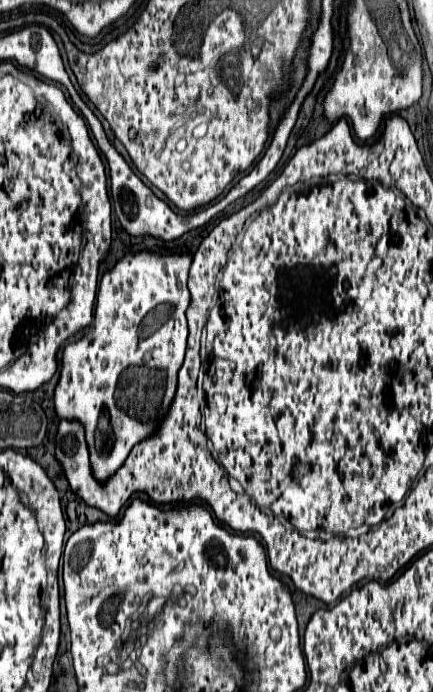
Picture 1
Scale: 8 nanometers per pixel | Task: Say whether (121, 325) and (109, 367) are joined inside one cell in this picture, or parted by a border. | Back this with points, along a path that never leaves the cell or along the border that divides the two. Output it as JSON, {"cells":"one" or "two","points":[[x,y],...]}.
{"cells":"one","points":[[116,345]]}

